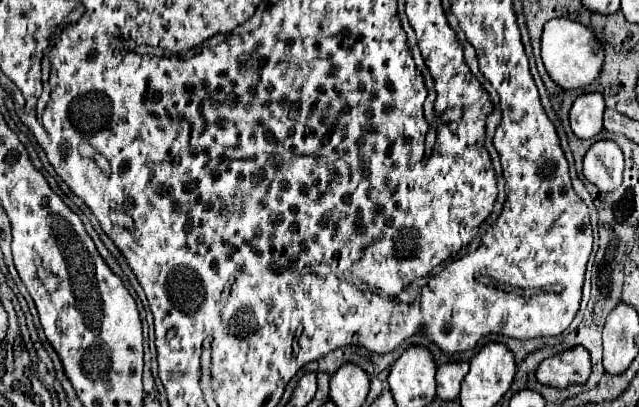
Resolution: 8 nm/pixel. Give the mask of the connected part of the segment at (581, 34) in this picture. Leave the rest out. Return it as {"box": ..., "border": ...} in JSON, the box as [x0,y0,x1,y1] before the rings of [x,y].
{"box":[541,18,605,90],"border":[[[553,18],[543,28],[541,58],[543,58],[543,64],[545,64],[551,80],[555,84],[559,84],[561,88],[573,90],[573,88],[583,88],[583,86],[591,84],[599,76],[599,72],[603,68],[605,52],[603,52],[601,44],[597,42],[593,30],[587,28],[585,24],[575,22],[575,20],[565,20],[565,18]]]}

